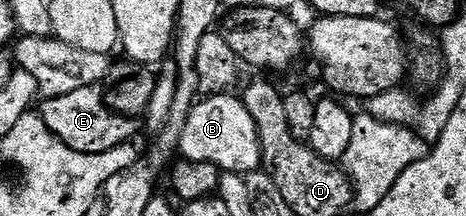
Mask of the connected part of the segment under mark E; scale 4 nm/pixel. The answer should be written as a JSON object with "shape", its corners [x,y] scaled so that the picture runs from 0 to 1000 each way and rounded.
{"shape":[[[210,394],[174,403],[167,421],[152,421],[124,454],[103,454],[92,463],[88,486],[86,519],[103,606],[112,606],[112,625],[155,681],[155,699],[221,708],[247,690],[251,671],[285,657],[296,616],[298,565],[285,542],[240,519],[227,491],[219,412]]]}

